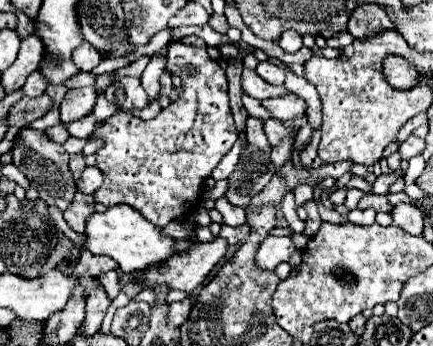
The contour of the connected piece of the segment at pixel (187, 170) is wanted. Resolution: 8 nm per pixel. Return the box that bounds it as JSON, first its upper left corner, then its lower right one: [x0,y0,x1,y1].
[93,37,237,227]

